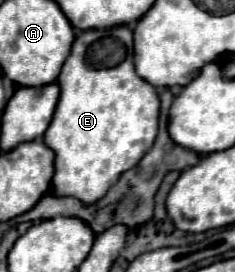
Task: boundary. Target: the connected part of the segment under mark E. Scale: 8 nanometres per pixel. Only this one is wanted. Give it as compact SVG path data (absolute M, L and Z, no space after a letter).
M114 26L106 30L84 30L82 34L76 36L72 52L58 76L60 100L54 118L44 134L44 142L56 154L56 172L52 178L54 194L74 194L74 198L82 198L82 202L94 204L108 192L110 186L116 184L122 172L136 166L140 158L152 148L158 132L160 98L156 94L156 88L136 74L132 58L128 56L124 60L126 47L130 49L132 46L133 31L128 26Z

